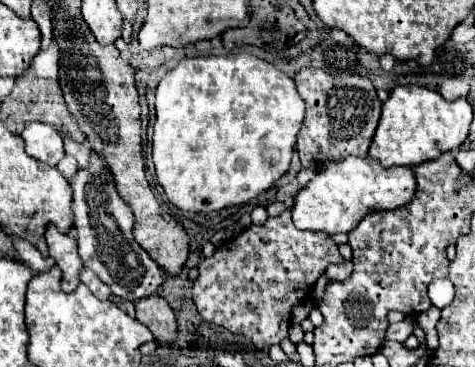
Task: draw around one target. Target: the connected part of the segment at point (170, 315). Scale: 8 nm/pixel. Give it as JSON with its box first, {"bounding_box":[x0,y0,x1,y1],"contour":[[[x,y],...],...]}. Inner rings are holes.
{"bounding_box":[135,296,177,346],"contour":[[[149,296],[149,298],[137,300],[135,310],[137,310],[137,320],[153,332],[157,344],[173,346],[177,342],[175,312],[171,310],[165,298]]]}

